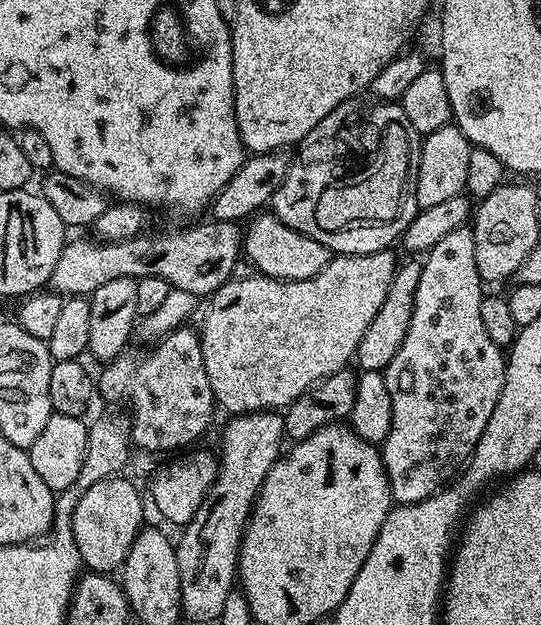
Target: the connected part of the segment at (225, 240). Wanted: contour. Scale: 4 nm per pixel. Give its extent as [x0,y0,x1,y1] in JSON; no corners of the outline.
[49,222,241,297]

